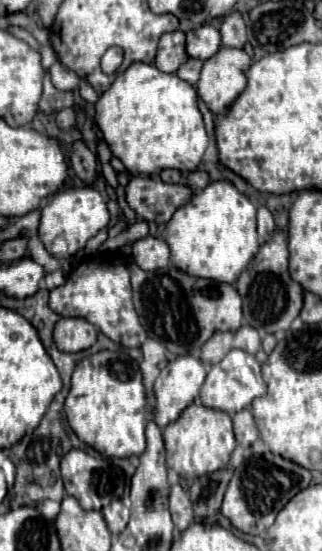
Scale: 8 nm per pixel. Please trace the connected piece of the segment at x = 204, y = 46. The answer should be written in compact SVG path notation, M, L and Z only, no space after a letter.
M202 25L186 33L186 53L192 59L210 59L220 47L220 33L212 25Z

